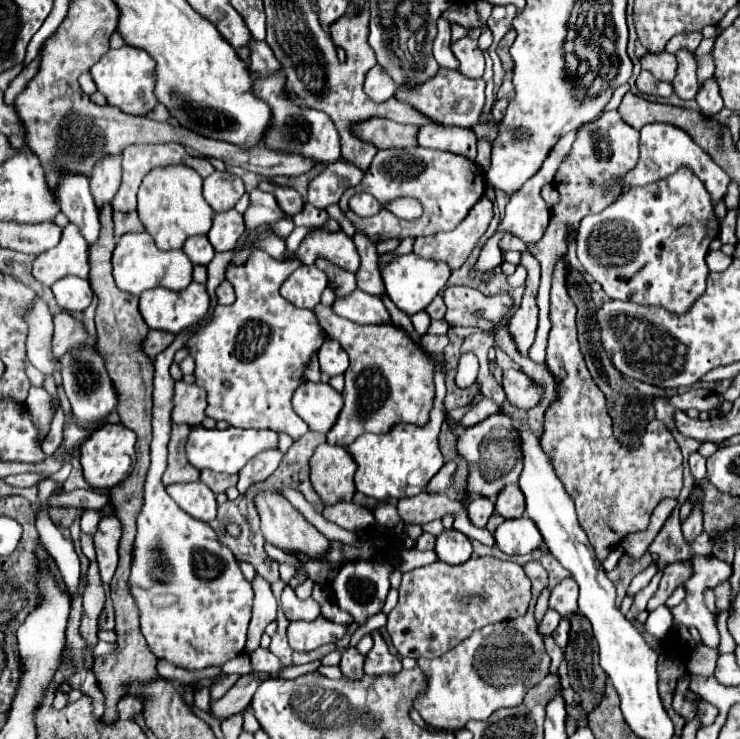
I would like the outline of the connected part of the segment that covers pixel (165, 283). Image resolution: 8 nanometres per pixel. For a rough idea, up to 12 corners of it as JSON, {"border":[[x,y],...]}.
{"border":[[147,232],[113,250],[117,288],[183,290],[193,272],[183,250],[159,250]]}

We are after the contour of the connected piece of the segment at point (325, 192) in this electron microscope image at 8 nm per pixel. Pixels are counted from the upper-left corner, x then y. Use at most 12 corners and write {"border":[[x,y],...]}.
{"border":[[345,160],[327,164],[309,184],[309,204],[325,208],[365,172]]}

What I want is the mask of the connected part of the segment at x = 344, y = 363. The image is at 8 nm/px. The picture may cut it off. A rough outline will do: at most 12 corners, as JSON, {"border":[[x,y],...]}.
{"border":[[327,338],[319,348],[319,366],[327,376],[349,366],[341,344]]}

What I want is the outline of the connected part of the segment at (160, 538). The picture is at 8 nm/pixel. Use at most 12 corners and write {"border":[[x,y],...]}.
{"border":[[187,330],[155,358],[151,466],[129,592],[149,650],[185,670],[245,650],[253,588],[165,492]]}

